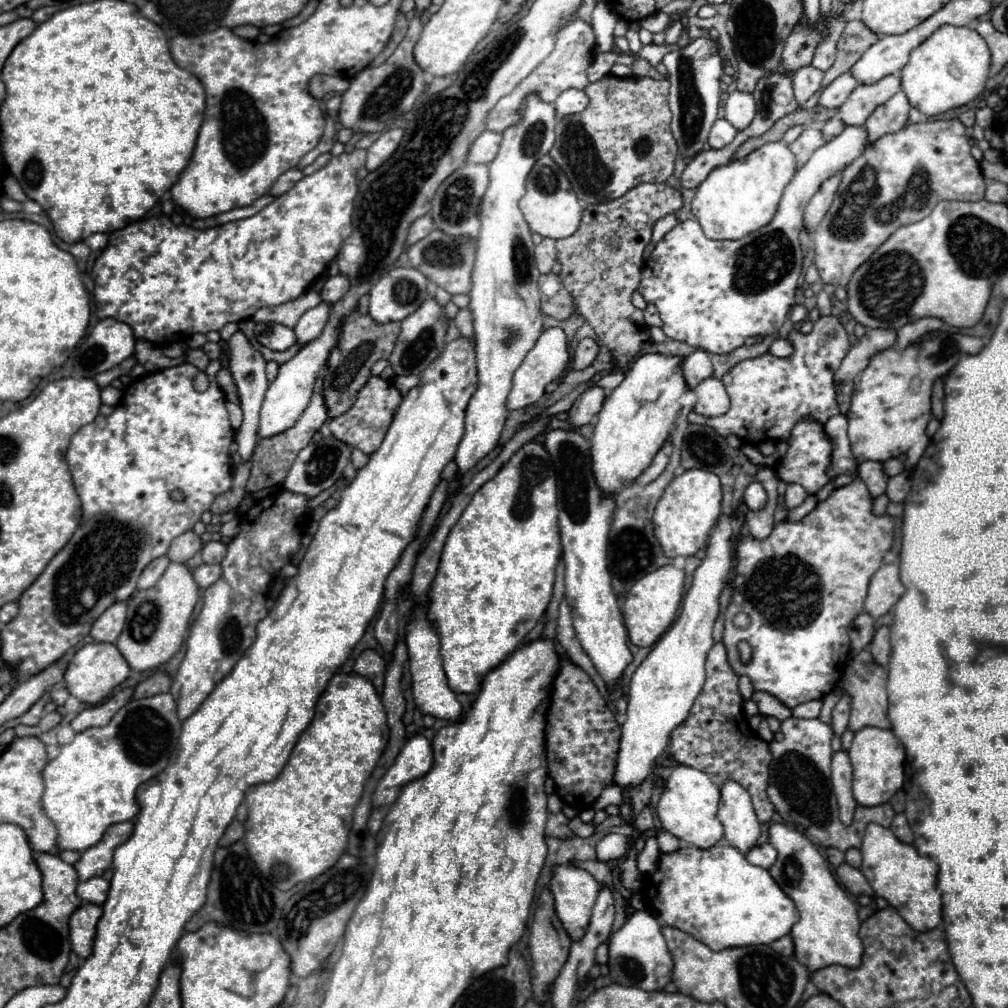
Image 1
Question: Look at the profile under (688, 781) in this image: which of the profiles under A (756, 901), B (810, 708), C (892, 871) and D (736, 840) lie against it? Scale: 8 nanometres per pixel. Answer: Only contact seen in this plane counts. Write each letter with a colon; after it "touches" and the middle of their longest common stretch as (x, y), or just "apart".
A: touches (700, 847)
B: apart
C: apart
D: touches (718, 807)

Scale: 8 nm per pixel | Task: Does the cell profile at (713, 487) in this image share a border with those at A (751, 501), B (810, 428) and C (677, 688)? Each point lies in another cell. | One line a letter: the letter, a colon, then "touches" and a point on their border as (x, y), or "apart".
A: apart
B: apart
C: touches (713, 528)

